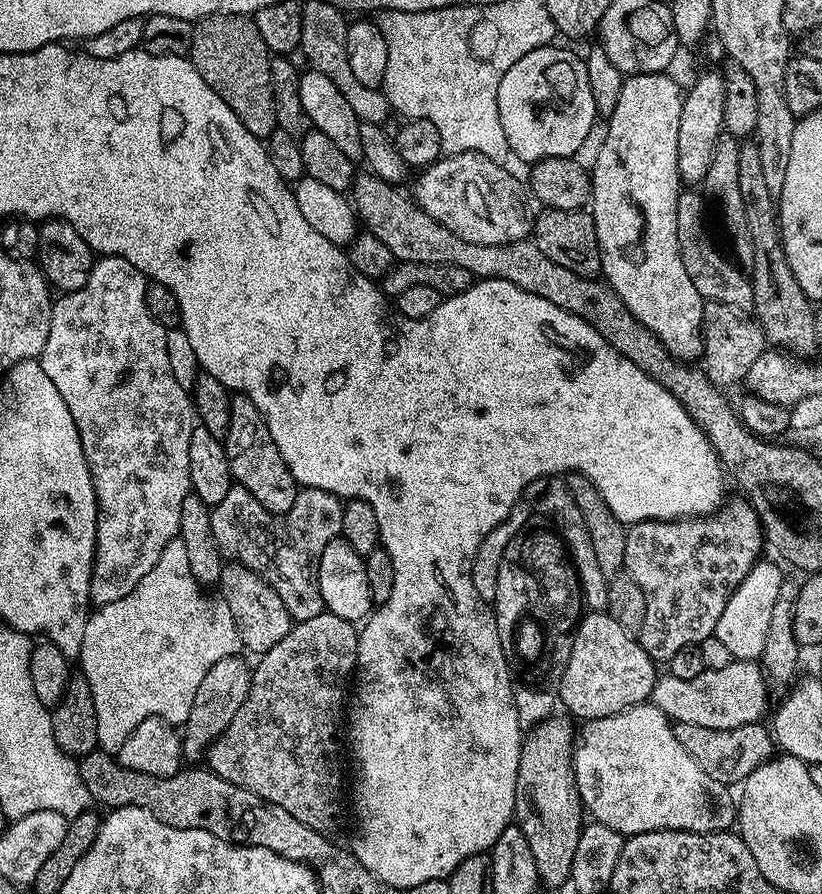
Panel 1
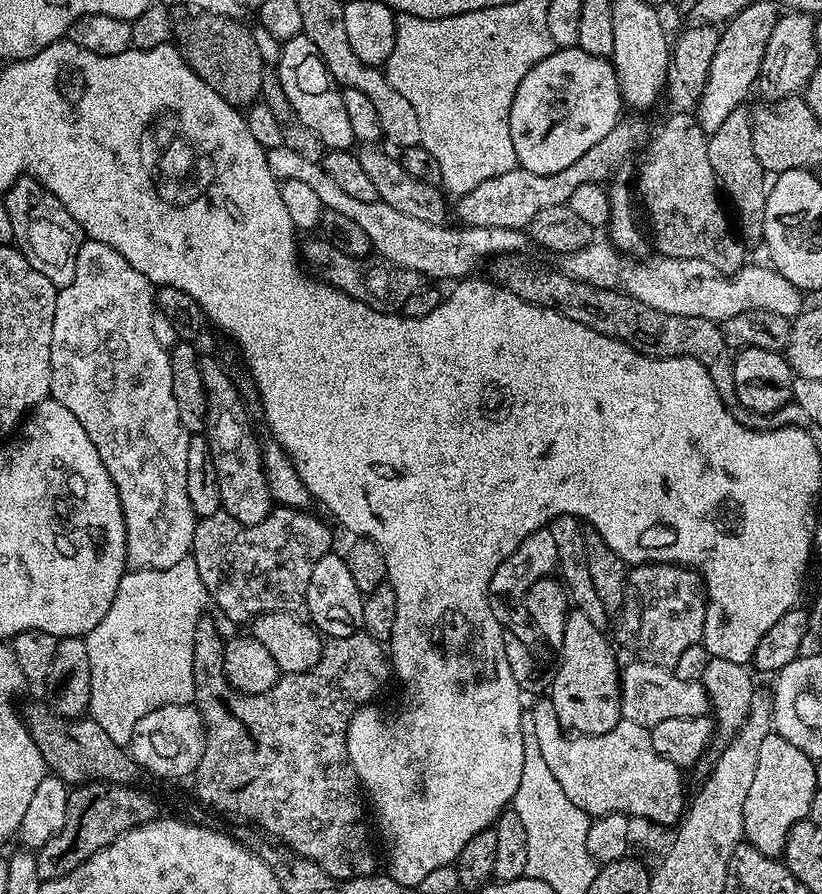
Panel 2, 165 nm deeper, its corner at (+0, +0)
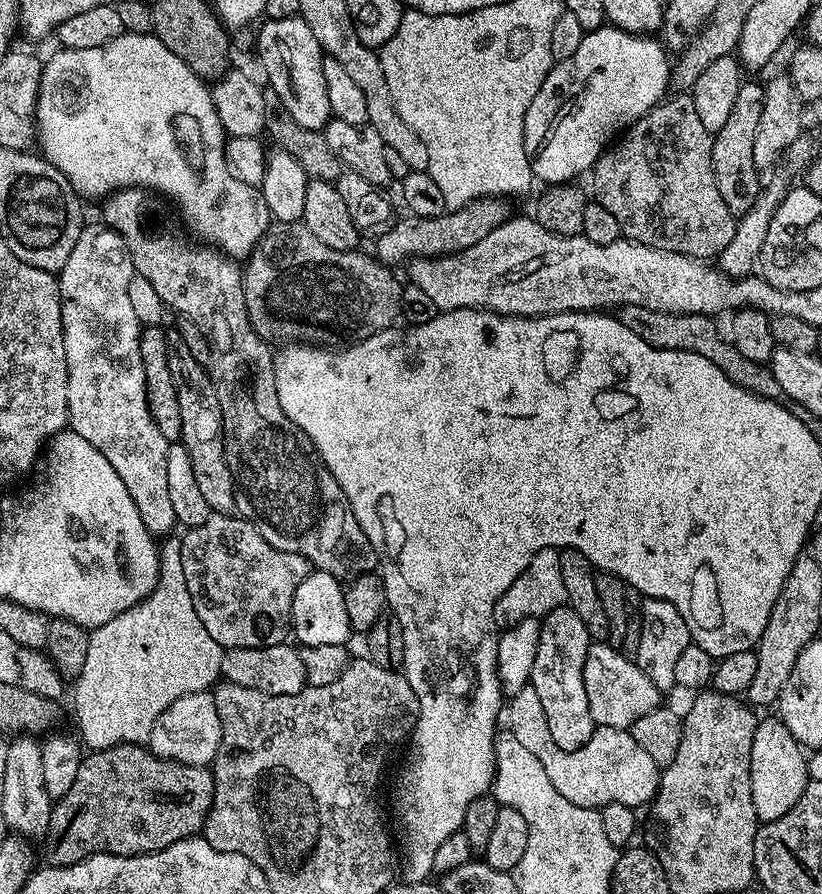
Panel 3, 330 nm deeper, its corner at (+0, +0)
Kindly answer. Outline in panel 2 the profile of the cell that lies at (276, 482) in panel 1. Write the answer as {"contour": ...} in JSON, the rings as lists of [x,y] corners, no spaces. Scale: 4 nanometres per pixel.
{"contour":[[[207,354],[200,357],[200,369],[202,386],[206,386],[206,435],[210,454],[214,454],[221,509],[239,524],[260,524],[274,511],[274,501],[264,473],[262,440],[256,437],[256,432],[252,429],[248,408],[244,405],[231,374]]]}

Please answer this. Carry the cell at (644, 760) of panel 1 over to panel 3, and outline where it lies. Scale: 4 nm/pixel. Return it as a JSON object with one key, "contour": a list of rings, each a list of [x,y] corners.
{"contour":[[[530,686],[518,690],[518,694],[514,694],[507,701],[506,720],[507,716],[507,731],[512,732],[514,738],[518,738],[518,742],[522,742],[522,746],[526,746],[526,750],[530,750],[530,754],[534,754],[534,758],[538,758],[538,762],[542,762],[542,766],[546,769],[546,775],[550,777],[550,782],[554,782],[554,790],[558,790],[558,794],[562,794],[562,798],[574,802],[574,806],[599,810],[608,804],[622,802],[622,806],[640,810],[651,805],[652,799],[656,797],[656,791],[660,785],[661,765],[656,764],[654,758],[650,758],[650,754],[646,754],[646,750],[642,750],[642,746],[638,746],[638,742],[634,742],[631,731],[622,728],[597,727],[596,731],[592,733],[592,737],[581,748],[566,752],[549,738],[546,714],[542,714],[542,702],[538,698],[538,693]]]}

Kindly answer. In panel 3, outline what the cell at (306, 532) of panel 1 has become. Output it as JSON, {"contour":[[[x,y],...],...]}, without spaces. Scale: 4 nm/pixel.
{"contour":[[[213,514],[210,518],[206,518],[206,522],[202,522],[202,526],[187,529],[183,535],[180,540],[182,570],[186,574],[186,586],[190,590],[190,598],[194,598],[194,610],[198,610],[198,618],[202,618],[202,626],[206,626],[206,634],[210,634],[210,638],[214,638],[214,642],[218,642],[218,646],[222,646],[226,650],[230,648],[265,648],[285,643],[290,636],[294,590],[298,590],[298,586],[302,586],[302,582],[308,577],[310,571],[308,560],[298,554],[280,552],[274,546],[270,546],[270,542],[266,542],[266,538],[262,538],[262,534],[258,534],[258,530],[249,520],[236,514]]]}

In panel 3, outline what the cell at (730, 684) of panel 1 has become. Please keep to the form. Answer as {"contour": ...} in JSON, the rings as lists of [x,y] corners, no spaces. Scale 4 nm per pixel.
{"contour":[[[608,642],[589,643],[586,662],[582,670],[586,682],[586,698],[590,701],[590,714],[601,728],[631,729],[638,718],[650,714],[650,710],[661,707],[662,689],[654,686],[646,674],[637,666],[635,659],[624,655],[619,648]]]}

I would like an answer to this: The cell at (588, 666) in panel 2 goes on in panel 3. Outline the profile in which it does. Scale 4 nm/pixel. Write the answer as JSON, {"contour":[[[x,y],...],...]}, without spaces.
{"contour":[[[555,608],[540,620],[530,687],[538,693],[538,698],[542,702],[542,714],[546,714],[549,738],[566,752],[581,748],[598,727],[590,714],[586,682],[582,678],[589,643],[586,626],[573,608]]]}

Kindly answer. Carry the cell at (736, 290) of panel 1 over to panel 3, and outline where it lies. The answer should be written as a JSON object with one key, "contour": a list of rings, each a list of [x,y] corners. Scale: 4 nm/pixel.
{"contour":[[[669,95],[627,129],[590,169],[591,195],[595,203],[606,206],[606,210],[618,218],[621,233],[636,244],[694,256],[705,262],[719,257],[720,252],[730,246],[730,238],[734,238],[737,217],[726,210],[726,202],[722,202],[722,194],[718,194],[718,186],[714,182],[712,138],[713,133],[708,132],[698,119],[698,110],[694,110],[691,95]]]}

